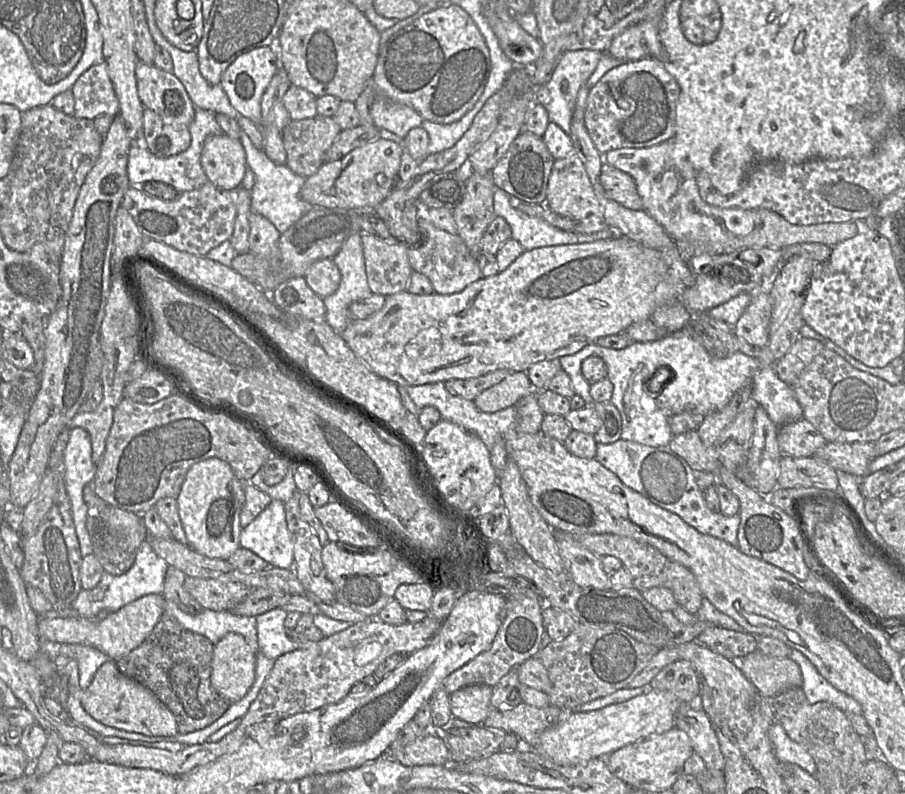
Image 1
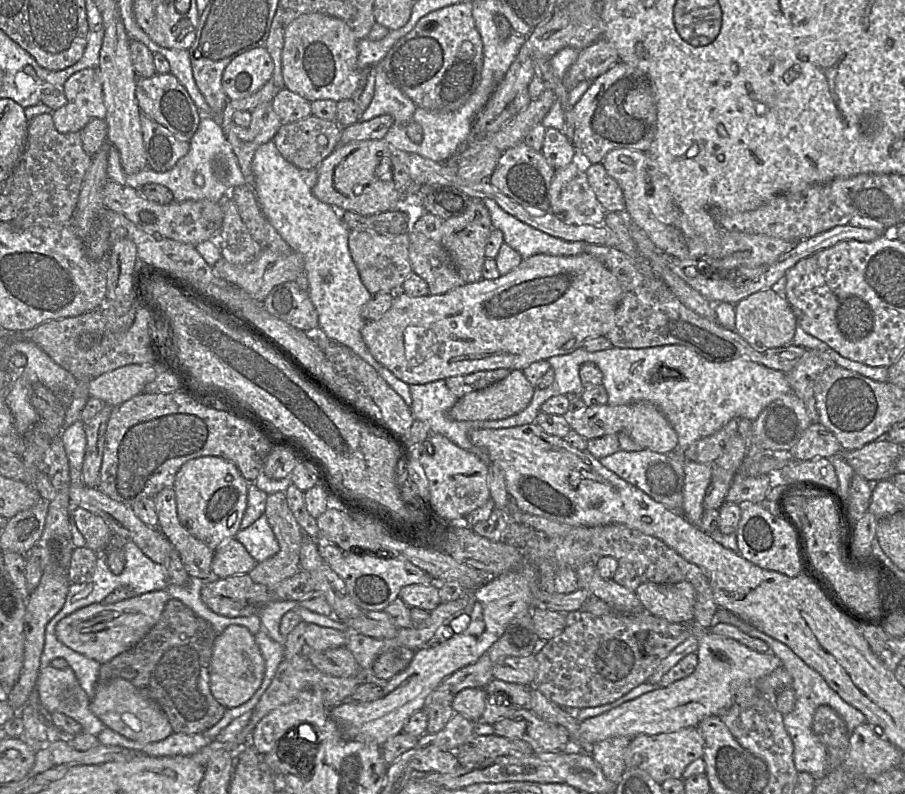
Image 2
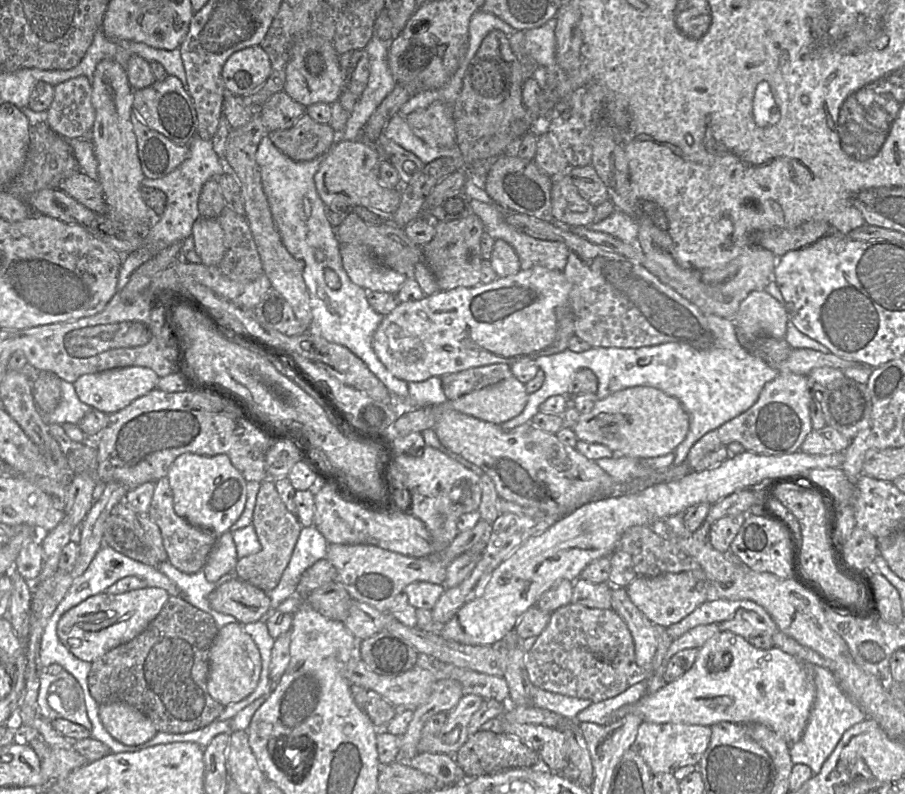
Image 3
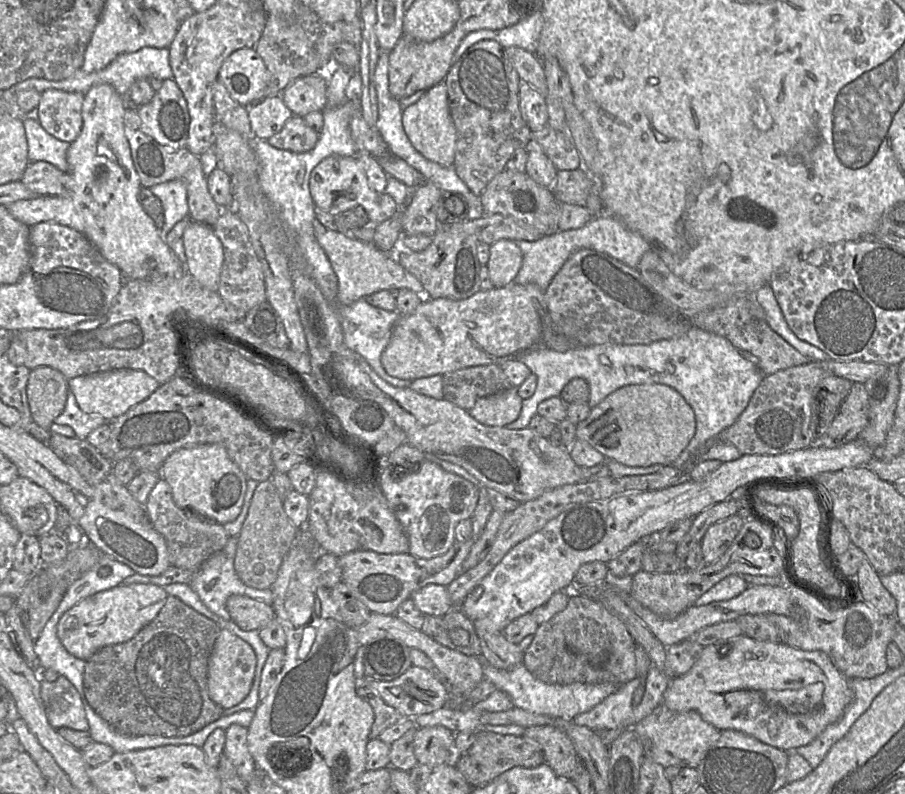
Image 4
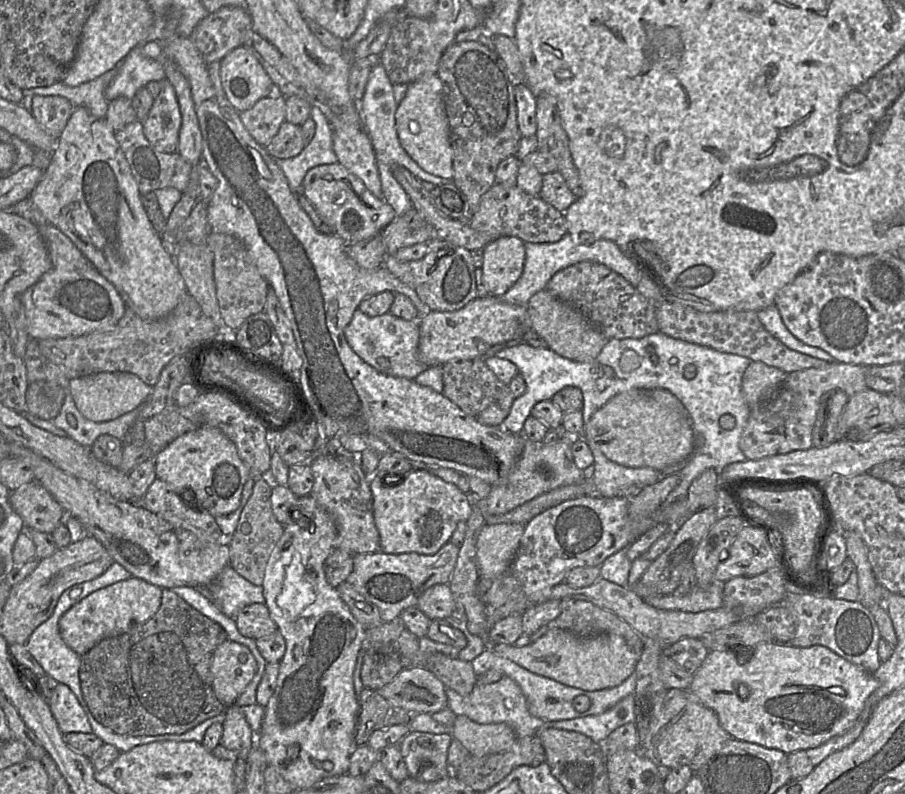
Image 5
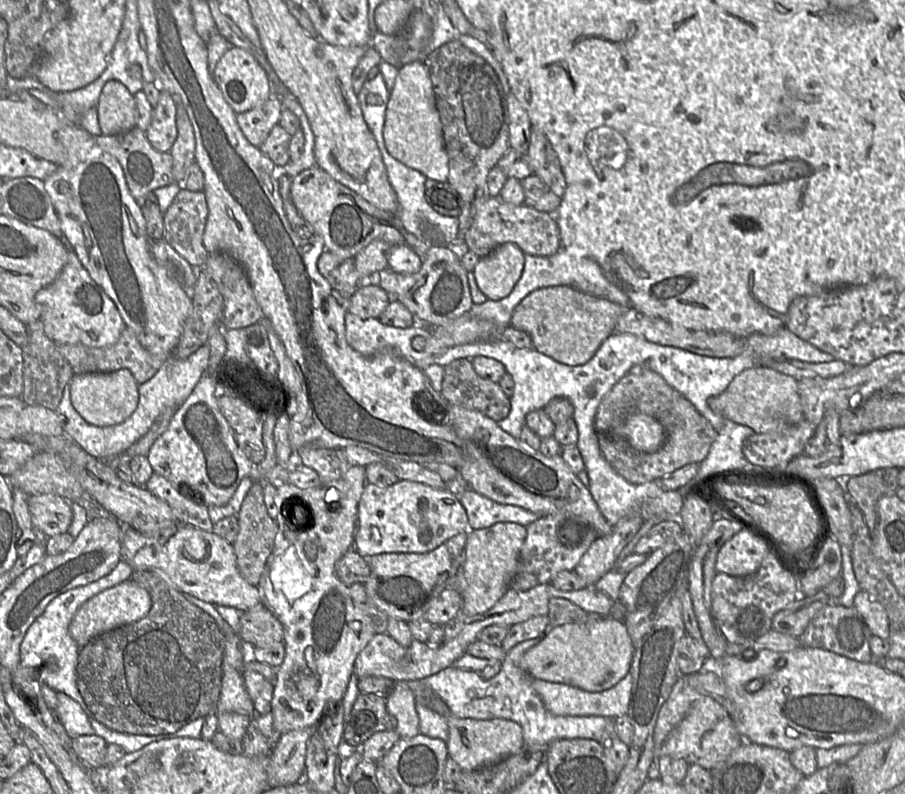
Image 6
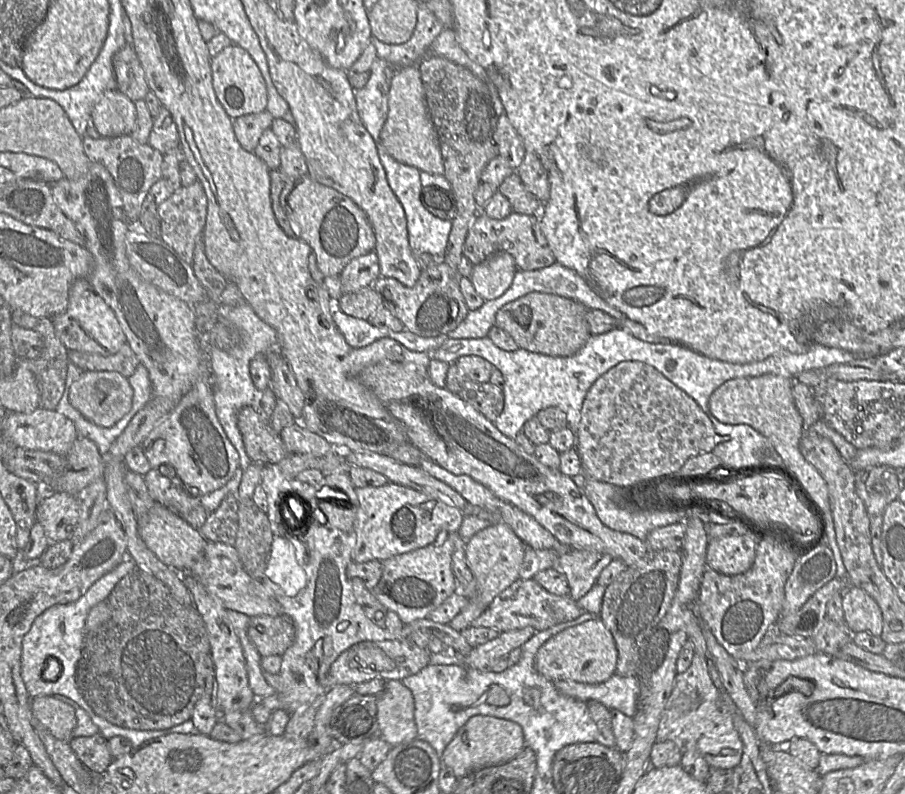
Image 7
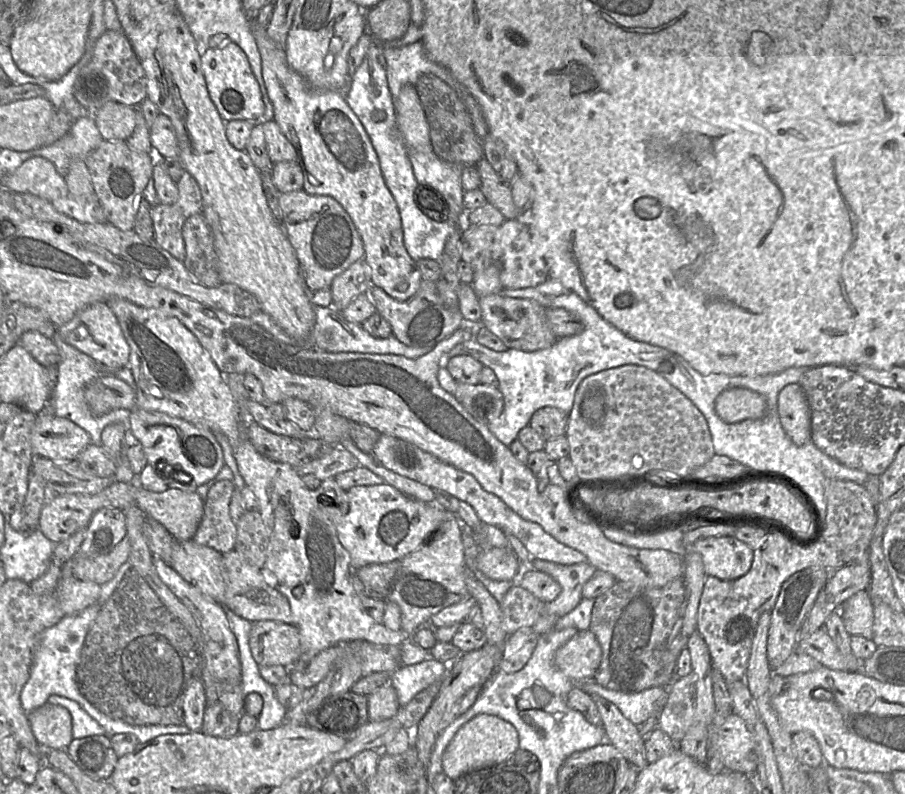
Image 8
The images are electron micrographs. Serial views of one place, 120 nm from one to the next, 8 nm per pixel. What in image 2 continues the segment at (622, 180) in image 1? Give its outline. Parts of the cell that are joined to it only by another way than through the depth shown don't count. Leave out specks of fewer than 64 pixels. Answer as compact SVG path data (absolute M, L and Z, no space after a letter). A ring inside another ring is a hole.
M602 163L587 164L585 173L596 198L607 212L625 211L622 189L617 181L609 176Z

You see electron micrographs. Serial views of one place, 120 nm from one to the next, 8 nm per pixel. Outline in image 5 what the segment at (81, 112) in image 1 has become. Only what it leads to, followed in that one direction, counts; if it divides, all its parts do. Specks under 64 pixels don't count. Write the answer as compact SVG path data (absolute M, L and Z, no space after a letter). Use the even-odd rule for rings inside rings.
M34 95L31 100L31 114L56 141L74 110L73 104L61 96Z

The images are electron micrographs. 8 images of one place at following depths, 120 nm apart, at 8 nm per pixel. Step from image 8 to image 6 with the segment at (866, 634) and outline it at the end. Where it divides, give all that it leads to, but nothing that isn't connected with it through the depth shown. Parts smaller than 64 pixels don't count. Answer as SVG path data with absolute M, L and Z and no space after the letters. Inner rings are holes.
M860 590L853 602L853 607L861 615L871 634L888 640L889 620L885 608L866 591Z

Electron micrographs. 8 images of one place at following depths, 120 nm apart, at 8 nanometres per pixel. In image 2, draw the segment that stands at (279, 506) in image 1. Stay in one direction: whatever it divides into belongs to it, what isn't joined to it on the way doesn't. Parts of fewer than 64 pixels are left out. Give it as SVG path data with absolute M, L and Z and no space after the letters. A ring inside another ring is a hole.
M264 514L247 528L239 530L234 537L257 563L279 551L278 541Z

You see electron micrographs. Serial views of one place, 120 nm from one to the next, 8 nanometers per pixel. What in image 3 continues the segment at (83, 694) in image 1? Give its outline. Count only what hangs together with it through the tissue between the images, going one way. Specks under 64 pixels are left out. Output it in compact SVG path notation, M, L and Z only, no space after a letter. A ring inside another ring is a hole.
M126 703L99 704L99 718L107 732L127 746L144 744L158 733L148 717Z

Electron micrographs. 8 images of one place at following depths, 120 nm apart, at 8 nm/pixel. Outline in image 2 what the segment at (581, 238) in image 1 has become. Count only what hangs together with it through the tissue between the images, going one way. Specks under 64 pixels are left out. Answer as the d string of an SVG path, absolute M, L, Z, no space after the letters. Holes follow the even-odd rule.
M482 199L494 228L503 233L504 243L516 250L522 260L537 254L574 256L583 253L587 243L569 242L542 232L505 212L494 200Z

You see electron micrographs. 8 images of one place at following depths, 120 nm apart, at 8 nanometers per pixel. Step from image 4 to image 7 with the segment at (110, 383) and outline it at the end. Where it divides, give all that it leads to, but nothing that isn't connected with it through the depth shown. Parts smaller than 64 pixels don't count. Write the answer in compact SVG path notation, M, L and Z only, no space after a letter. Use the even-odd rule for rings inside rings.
M83 372L69 389L69 401L86 419L97 426L112 427L131 409L133 390L126 377L118 372Z

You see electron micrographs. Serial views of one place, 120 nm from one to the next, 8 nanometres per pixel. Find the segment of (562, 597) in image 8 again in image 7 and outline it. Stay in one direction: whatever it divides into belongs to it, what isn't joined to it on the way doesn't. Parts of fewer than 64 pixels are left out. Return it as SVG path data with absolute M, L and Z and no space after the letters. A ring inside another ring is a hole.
M571 549L558 555L552 569L564 574L569 585L569 596L578 601L595 584L601 571L613 560L609 554L594 550Z

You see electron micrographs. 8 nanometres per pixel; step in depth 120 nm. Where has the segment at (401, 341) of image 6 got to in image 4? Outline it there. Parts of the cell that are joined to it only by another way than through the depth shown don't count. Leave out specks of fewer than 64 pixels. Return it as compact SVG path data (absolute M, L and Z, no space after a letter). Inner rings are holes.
M364 298L348 306L339 307L344 343L352 351L362 356L373 371L392 386L408 388L412 381L390 376L381 364L381 354L390 342L392 330L401 318L396 311L386 311L368 304Z

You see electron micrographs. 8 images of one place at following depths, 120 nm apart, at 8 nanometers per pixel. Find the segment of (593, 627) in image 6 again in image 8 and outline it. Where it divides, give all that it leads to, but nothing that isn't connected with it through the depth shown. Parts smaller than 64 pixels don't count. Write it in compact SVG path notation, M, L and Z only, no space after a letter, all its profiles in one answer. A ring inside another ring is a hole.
M589 629L579 631L554 655L555 666L575 683L593 681L601 660L601 646Z

